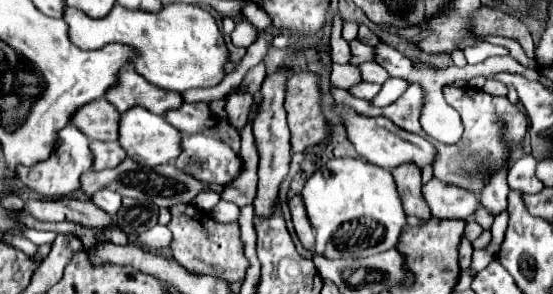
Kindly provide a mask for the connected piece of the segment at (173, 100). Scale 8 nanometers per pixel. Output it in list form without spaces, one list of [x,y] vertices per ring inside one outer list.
[[[131,66],[117,74],[117,86],[105,94],[105,100],[113,104],[117,110],[125,112],[133,106],[143,106],[153,114],[163,114],[169,108],[177,108],[183,104],[183,98],[177,92],[161,90],[149,84],[143,76],[139,76]]]

